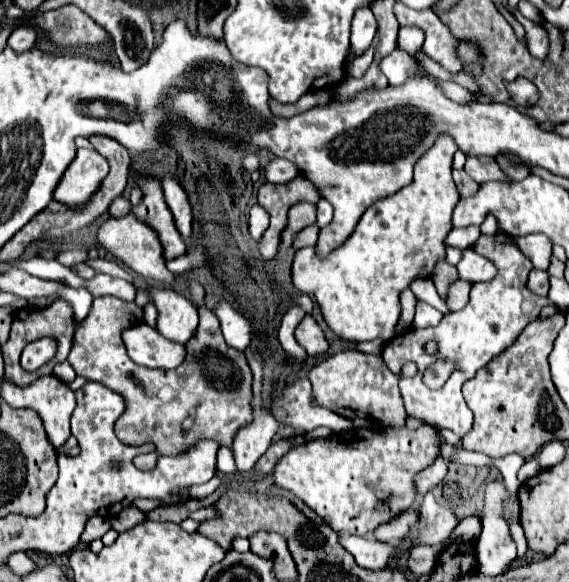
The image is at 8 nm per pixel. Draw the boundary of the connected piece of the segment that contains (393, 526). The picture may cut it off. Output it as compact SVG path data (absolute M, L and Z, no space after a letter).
M407 509L405 513L401 513L401 517L397 517L397 521L389 521L387 525L381 525L379 529L375 529L371 535L373 539L381 541L381 543L397 543L405 537L405 533L409 531L409 525L417 519L417 509Z

